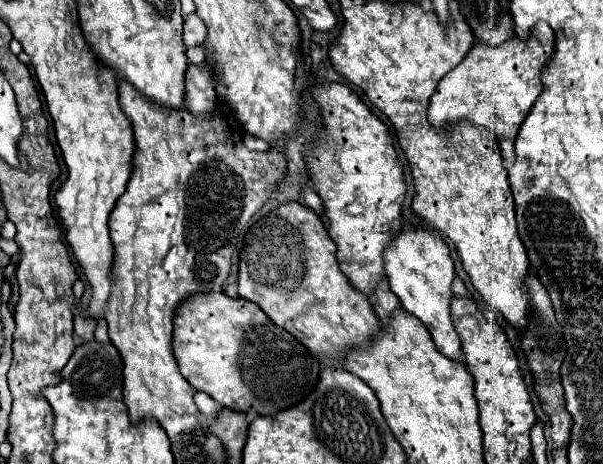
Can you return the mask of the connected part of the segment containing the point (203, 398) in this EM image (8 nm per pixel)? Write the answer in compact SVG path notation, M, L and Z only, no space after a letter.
M195 391L195 395L193 395L193 399L195 399L195 403L197 403L197 407L199 407L199 411L205 415L205 417L209 417L209 419L215 419L217 417L217 411L221 409L207 393L201 393L201 391Z

